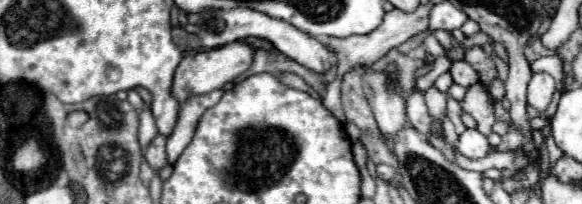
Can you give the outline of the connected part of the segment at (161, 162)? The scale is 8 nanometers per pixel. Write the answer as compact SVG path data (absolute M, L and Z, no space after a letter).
M158 134L152 144L146 150L146 160L154 170L160 170L164 166L168 166L168 158L166 158L166 138L162 134Z

